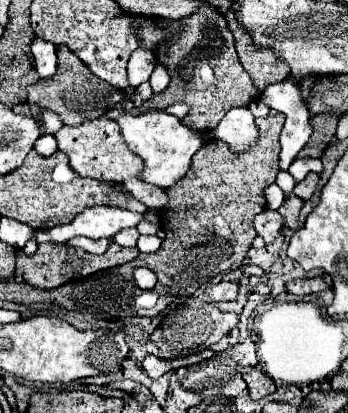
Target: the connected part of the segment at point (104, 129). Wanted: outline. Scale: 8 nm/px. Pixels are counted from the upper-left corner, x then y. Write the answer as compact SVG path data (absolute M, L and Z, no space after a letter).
M102 116L96 120L88 120L80 126L62 126L54 134L54 138L58 140L58 148L70 158L70 166L78 176L96 178L104 182L118 182L128 192L132 192L140 202L144 202L148 208L164 208L164 204L168 204L166 188L156 188L154 184L148 184L138 178L142 168L140 158L122 140L122 132L116 120Z

